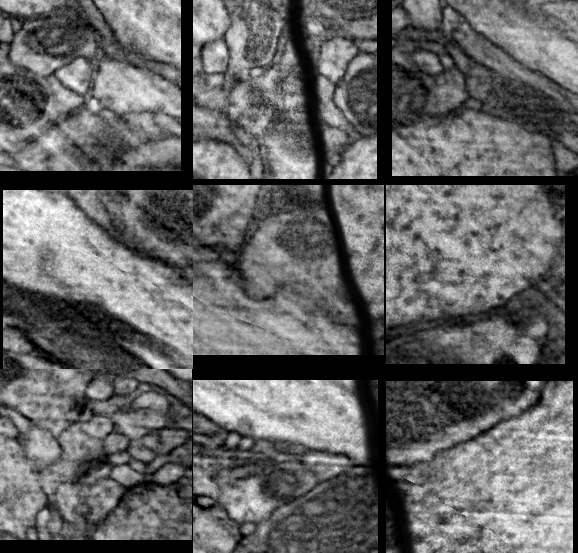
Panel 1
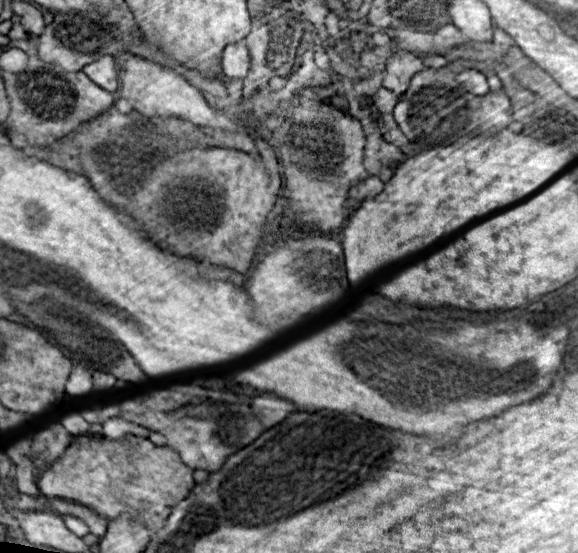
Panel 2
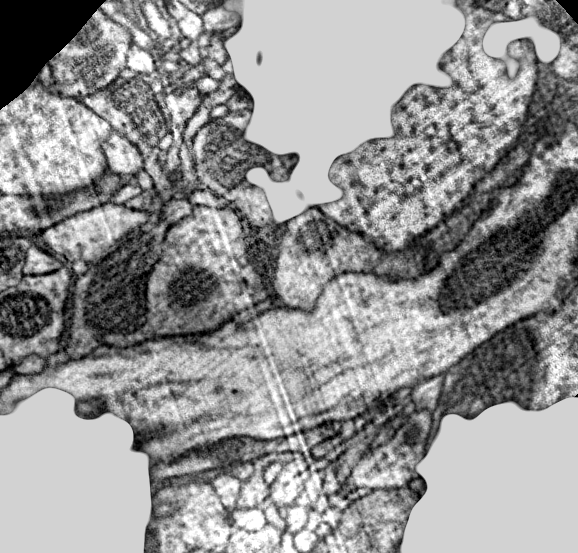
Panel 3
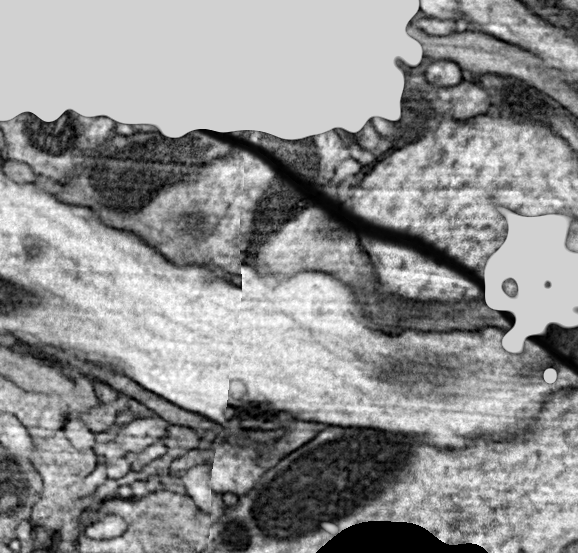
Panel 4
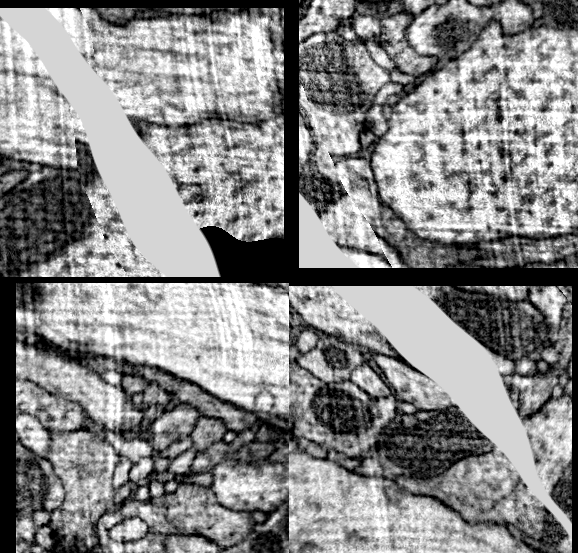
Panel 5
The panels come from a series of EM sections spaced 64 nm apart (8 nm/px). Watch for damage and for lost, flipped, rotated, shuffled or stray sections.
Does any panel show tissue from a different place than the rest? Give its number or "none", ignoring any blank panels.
none

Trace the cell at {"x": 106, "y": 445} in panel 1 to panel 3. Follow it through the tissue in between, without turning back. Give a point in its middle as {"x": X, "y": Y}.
{"x": 271, "y": 511}

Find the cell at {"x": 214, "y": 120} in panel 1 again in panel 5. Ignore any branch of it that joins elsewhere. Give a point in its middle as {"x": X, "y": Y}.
{"x": 427, "y": 394}

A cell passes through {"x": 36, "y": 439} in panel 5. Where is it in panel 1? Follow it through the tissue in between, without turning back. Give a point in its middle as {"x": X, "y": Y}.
{"x": 42, "y": 448}

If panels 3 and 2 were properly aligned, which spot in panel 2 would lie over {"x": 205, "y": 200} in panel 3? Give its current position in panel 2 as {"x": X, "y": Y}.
{"x": 266, "y": 155}

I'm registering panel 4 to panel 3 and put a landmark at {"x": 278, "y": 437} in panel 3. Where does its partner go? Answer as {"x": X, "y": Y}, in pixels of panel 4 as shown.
{"x": 155, "y": 392}

